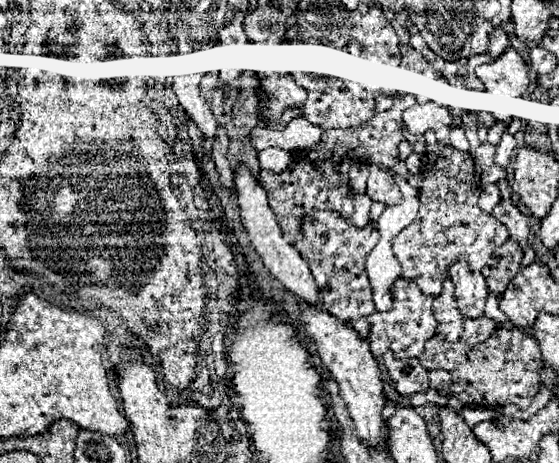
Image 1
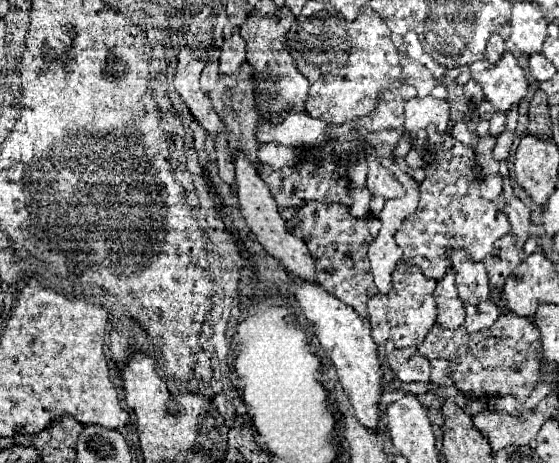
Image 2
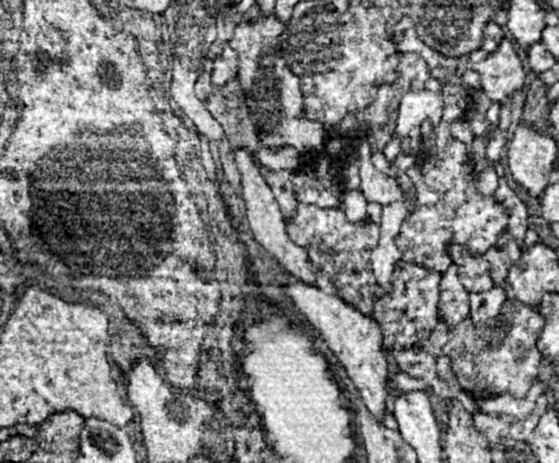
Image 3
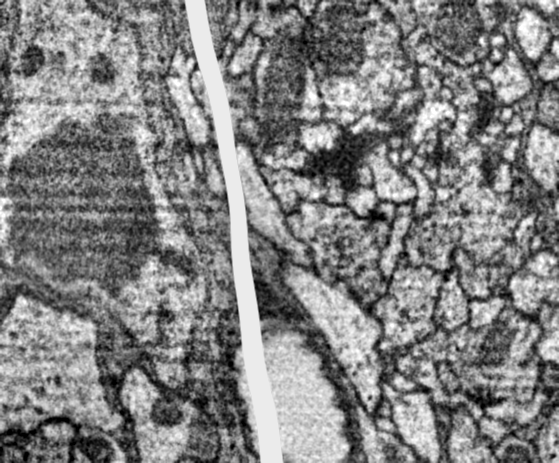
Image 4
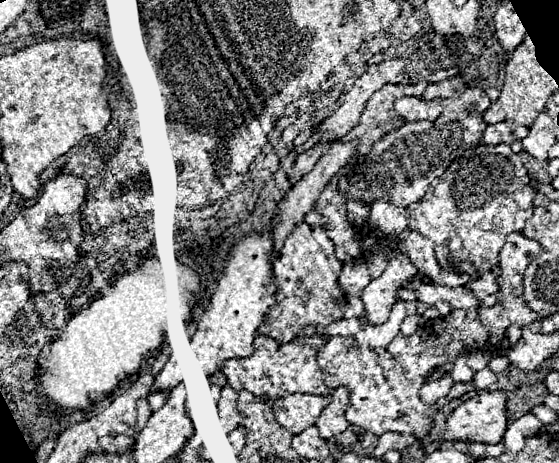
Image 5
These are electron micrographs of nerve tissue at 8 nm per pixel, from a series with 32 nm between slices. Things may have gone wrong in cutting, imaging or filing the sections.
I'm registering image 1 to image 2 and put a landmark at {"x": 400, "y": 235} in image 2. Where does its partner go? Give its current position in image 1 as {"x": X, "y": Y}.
{"x": 399, "y": 246}

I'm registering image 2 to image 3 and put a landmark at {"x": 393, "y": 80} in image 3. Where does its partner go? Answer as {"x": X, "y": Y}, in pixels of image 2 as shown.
{"x": 399, "y": 87}

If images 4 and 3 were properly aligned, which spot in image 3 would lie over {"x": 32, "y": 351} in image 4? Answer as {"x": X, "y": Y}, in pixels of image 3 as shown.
{"x": 42, "y": 344}

